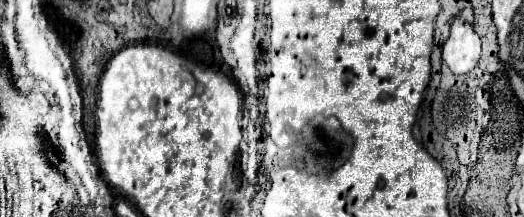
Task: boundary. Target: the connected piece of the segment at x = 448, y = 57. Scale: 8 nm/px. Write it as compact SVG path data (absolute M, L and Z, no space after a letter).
M456 18L448 40L442 44L442 60L454 74L470 72L480 58L480 36L464 18Z

